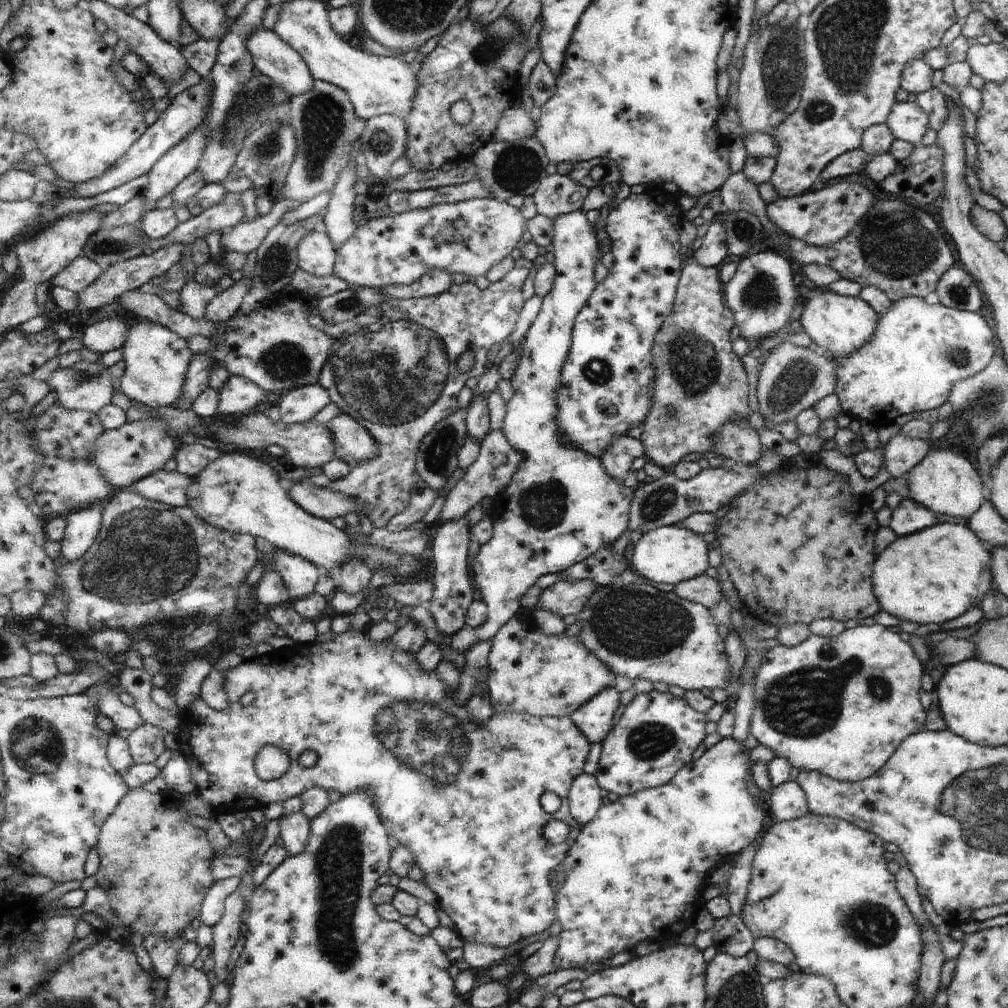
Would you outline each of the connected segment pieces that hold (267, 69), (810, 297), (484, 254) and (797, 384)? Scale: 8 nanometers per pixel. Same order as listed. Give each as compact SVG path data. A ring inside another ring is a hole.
M262 26L255 29L249 36L246 45L252 52L254 66L264 75L282 84L293 96L303 94L312 89L315 80L304 57L292 45L287 44L273 29L267 29Z
M800 285L796 320L801 324L808 338L821 346L821 351L829 350L833 358L849 356L872 337L876 327L876 312L858 296L839 295L826 287Z
M471 199L460 203L443 203L440 205L432 206L428 209L419 209L416 211L409 211L406 213L393 214L391 213L388 217L377 217L376 219L370 220L365 226L359 227L358 231L339 249L338 259L335 263L334 275L345 280L349 285L354 287L382 287L389 286L389 284L402 284L410 285L416 283L423 275L427 275L429 271L433 270L444 270L449 274L453 272L461 272L465 274L470 281L477 278L477 276L486 276L487 272L493 268L498 262L501 262L504 258L511 256L513 248L517 248L519 240L523 238L526 230L526 218L524 213L518 206L513 207L511 204L507 204L506 201L500 201L499 199Z
M788 341L779 343L761 362L757 376L756 397L759 412L765 414L763 423L768 423L776 430L779 423L791 421L799 411L812 408L818 400L834 392L834 374L833 362L826 360L823 355Z

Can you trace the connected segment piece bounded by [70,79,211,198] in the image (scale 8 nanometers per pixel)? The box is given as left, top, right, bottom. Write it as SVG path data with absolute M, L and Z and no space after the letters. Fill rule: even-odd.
M205 79L201 84L190 88L188 91L181 93L175 97L169 107L167 107L161 115L155 119L145 131L145 134L129 149L121 160L117 161L112 170L89 182L79 183L71 191L71 197L75 198L93 198L97 194L105 194L113 188L119 188L135 178L139 178L141 174L149 174L160 158L163 158L180 140L187 136L199 123L202 123L204 112L204 104L208 103L208 94L210 93L211 83L207 83Z

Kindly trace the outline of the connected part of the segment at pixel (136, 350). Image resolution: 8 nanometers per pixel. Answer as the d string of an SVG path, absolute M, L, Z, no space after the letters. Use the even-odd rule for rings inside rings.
M127 312L119 313L125 314L131 324L122 348L126 372L117 381L117 387L131 402L147 405L155 410L163 406L176 408L184 398L186 374L196 353L192 351L188 341L165 325L147 319L135 319L127 315Z

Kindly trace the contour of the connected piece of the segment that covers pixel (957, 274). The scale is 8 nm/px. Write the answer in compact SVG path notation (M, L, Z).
M953 265L937 281L934 290L939 302L950 309L978 313L983 294L972 276L961 265Z

